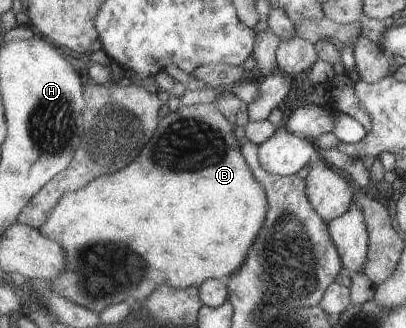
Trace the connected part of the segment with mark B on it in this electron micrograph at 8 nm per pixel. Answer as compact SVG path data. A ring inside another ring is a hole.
M202 103L182 105L178 112L171 112L164 116L153 138L127 167L110 174L100 175L86 187L64 194L56 203L55 208L50 211L47 220L38 229L45 237L56 241L63 247L66 268L63 273L51 280L51 287L64 298L70 299L85 309L102 312L112 304L118 304L128 298L144 301L162 285L168 285L173 289L185 289L193 286L199 287L208 279L226 280L244 262L251 244L255 242L263 227L267 210L266 189L255 179L250 165L243 156L239 141L236 140L234 125L224 116L216 103Z

